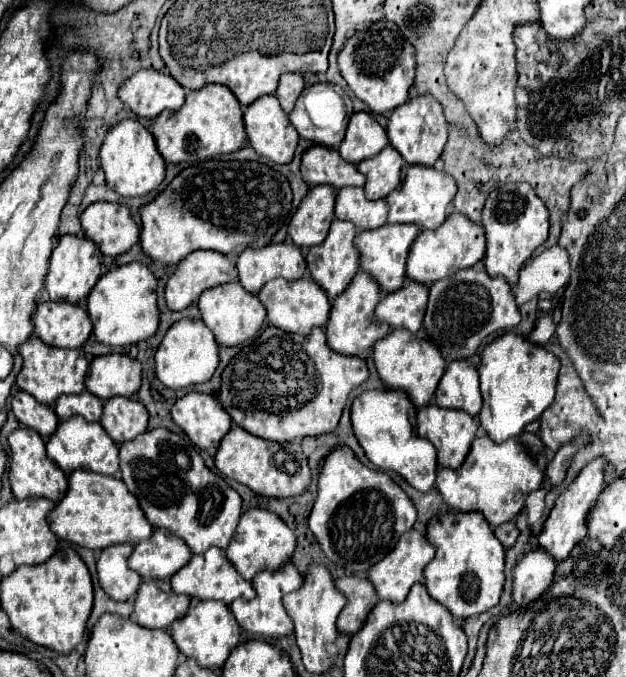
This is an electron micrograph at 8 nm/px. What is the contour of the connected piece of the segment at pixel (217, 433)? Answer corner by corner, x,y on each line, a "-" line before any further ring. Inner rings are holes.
188,392
172,406
172,418
186,436
202,450
218,450
220,440
230,430
232,420
210,394

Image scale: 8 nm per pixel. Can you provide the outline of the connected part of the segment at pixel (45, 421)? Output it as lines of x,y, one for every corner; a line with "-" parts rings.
16,392
12,398
12,412
20,424
34,428
42,438
48,438
56,426
58,416
46,404
36,402
28,392

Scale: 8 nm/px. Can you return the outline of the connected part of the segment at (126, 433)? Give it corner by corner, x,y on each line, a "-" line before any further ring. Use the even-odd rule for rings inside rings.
116,396
104,404
100,424
116,444
122,444
148,428
148,412
136,398

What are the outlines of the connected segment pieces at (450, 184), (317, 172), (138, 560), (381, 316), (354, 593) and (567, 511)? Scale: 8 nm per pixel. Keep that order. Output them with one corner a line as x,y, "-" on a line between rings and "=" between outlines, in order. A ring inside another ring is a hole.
408,166
404,170
404,180
400,188
386,196
388,202
388,224
416,224
426,230
436,230
444,218
446,208
456,194
456,182
446,172
438,172
428,166
=
326,146
308,148
302,156
300,172
308,186
328,184
340,190
346,186
362,186
366,182
366,178
356,172
354,164
342,160
336,150
=
154,528
150,540
134,546
128,566
142,578
170,578
188,564
190,556
190,548
180,538
162,528
=
406,282
400,290
382,296
374,314
380,322
386,322
392,330
404,328
416,334
422,326
426,302
428,302
428,286
418,282
=
344,576
336,580
336,588
344,592
346,596
346,606
342,608
336,628
340,634
354,636
362,626
372,608
378,604
376,590
372,590
372,584
364,578
354,578
354,576
=
598,456
592,462
588,462
580,470
576,480
558,496
548,520
544,522
542,534
538,538
540,546
546,548
558,562
564,560
572,552
572,548
576,544
580,544
580,540
584,540
584,532
588,530
588,526
586,526
588,524
588,510
592,508
592,504
596,504
602,488
604,488
604,458

